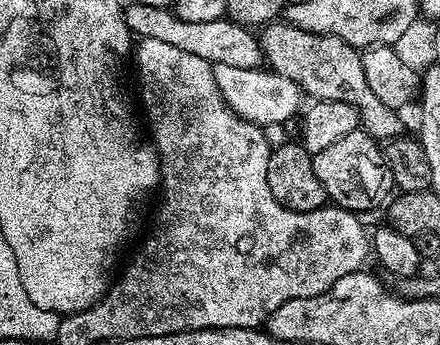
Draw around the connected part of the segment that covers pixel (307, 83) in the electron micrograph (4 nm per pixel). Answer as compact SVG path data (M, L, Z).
M278 19L262 28L259 33L261 49L265 52L265 61L272 72L291 79L304 94L319 101L342 101L351 103L357 109L360 124L365 132L385 143L394 137L402 136L402 114L396 109L379 103L375 91L367 87L367 75L363 75L361 53L352 45L343 43L343 39L331 35L319 35L305 31Z

